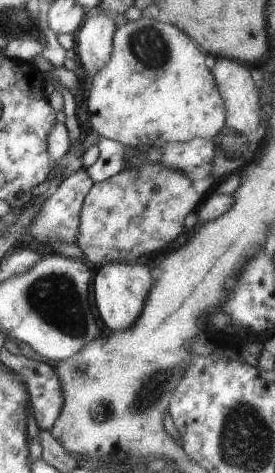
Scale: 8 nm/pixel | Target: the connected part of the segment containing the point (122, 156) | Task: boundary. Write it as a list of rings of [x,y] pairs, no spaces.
[[[98,134],[96,136],[96,144],[98,148],[98,158],[96,162],[89,168],[86,168],[86,174],[90,176],[93,183],[103,182],[106,178],[121,172],[124,169],[126,160],[136,154],[134,148],[122,146],[122,144],[111,140],[102,138]]]

